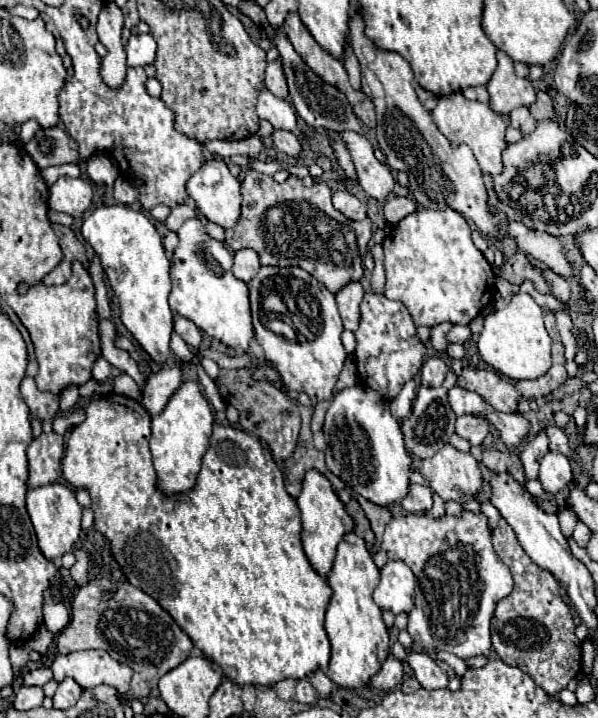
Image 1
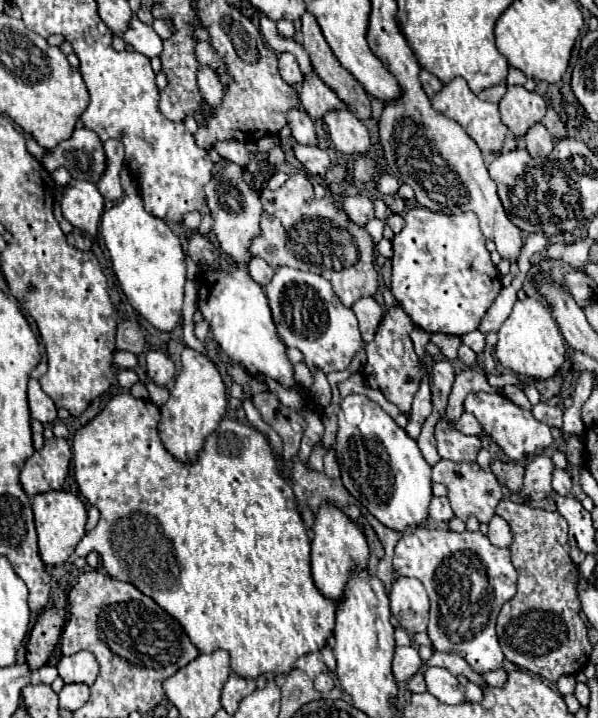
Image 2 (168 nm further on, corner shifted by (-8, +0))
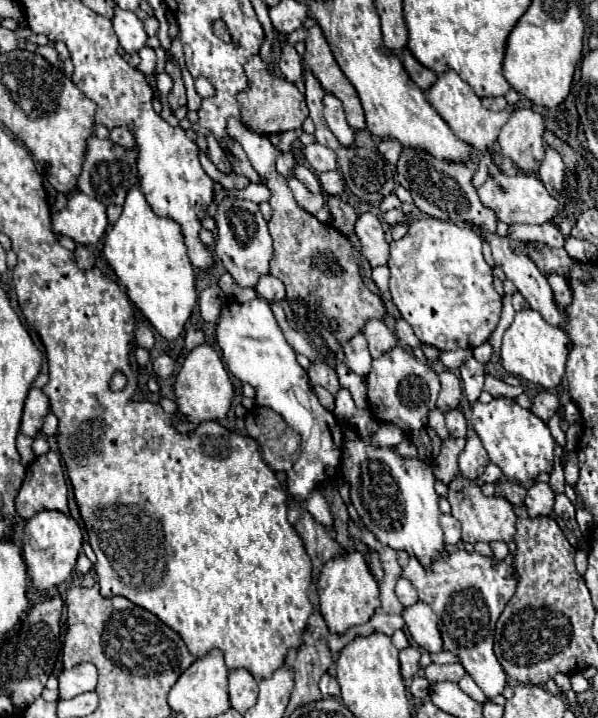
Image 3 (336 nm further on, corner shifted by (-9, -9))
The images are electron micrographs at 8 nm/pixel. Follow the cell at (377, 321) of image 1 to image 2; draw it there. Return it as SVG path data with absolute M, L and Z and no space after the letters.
M399 304L387 306L373 342L367 344L367 364L363 370L367 384L371 388L379 388L385 394L385 398L389 402L393 402L405 414L409 414L409 410L411 410L413 396L419 390L419 382L423 376L423 372L419 368L419 358L413 350L413 342L409 336L413 328L415 328L413 320Z

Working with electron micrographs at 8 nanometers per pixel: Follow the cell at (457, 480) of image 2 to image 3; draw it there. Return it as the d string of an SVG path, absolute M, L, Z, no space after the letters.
M456 477L450 485L448 501L452 505L452 515L460 521L462 525L462 541L466 543L492 543L492 541L504 541L510 543L514 541L516 535L516 513L514 507L502 499L502 497L486 497L482 495L480 487L474 485L468 477Z

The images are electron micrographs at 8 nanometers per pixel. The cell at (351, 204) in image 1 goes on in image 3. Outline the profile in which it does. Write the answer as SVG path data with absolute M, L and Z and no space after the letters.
M362 213L356 221L356 235L362 243L362 255L372 267L388 263L389 244L384 239L382 222L376 215Z

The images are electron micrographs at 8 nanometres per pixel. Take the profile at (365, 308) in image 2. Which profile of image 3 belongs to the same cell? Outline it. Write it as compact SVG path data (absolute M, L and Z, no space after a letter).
M368 321L364 329L364 337L370 345L370 353L374 359L382 357L384 353L388 353L398 345L396 335L384 325L384 321Z

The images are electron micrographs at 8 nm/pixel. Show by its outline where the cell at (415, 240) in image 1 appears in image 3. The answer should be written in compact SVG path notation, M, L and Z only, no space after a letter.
M418 219L410 223L410 231L390 243L390 295L398 307L402 319L412 325L416 337L440 351L474 349L488 341L490 333L498 325L502 299L494 291L492 267L482 257L482 239L470 227L458 227L452 221L442 219Z

